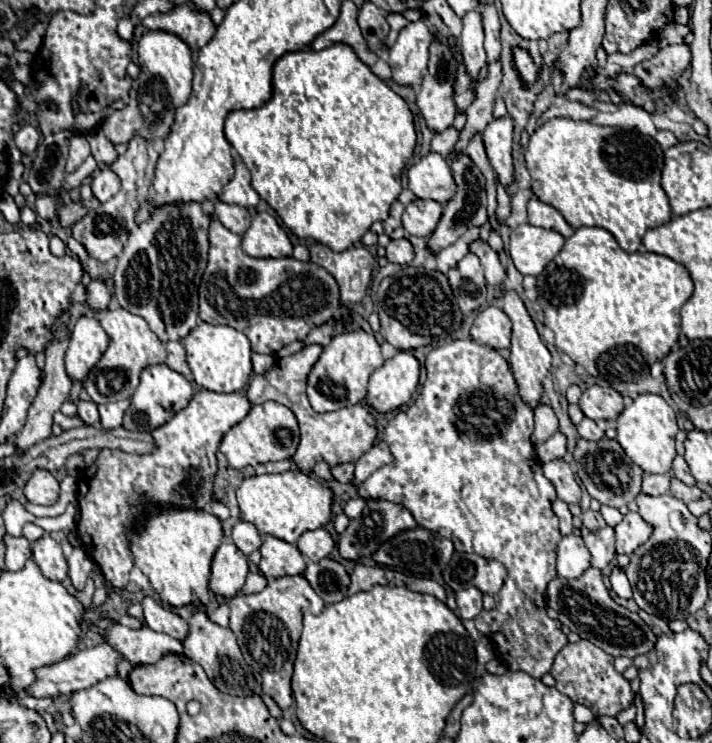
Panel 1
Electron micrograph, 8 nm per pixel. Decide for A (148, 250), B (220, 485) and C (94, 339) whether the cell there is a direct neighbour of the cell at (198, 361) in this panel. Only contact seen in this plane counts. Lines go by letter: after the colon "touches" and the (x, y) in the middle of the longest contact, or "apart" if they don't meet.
A: touches (191, 329)
B: apart
C: apart

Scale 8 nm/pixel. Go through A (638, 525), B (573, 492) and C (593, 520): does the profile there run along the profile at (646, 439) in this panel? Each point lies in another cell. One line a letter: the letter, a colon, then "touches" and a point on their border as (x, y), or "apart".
A: apart
B: apart
C: apart

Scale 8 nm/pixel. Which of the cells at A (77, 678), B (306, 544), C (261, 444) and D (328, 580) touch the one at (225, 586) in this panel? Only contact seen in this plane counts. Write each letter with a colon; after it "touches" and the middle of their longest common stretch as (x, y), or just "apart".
A: apart
B: apart
C: apart
D: apart

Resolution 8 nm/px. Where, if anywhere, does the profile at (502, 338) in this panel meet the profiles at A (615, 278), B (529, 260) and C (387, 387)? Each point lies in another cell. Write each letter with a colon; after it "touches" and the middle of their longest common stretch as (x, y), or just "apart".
A: apart
B: apart
C: apart

